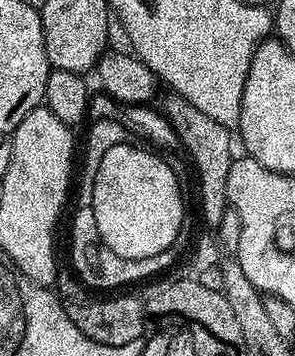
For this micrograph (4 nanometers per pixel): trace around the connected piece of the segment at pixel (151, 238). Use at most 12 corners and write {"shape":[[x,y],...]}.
{"shape":[[109,147],[89,195],[121,259],[161,255],[185,222],[158,152]]}

